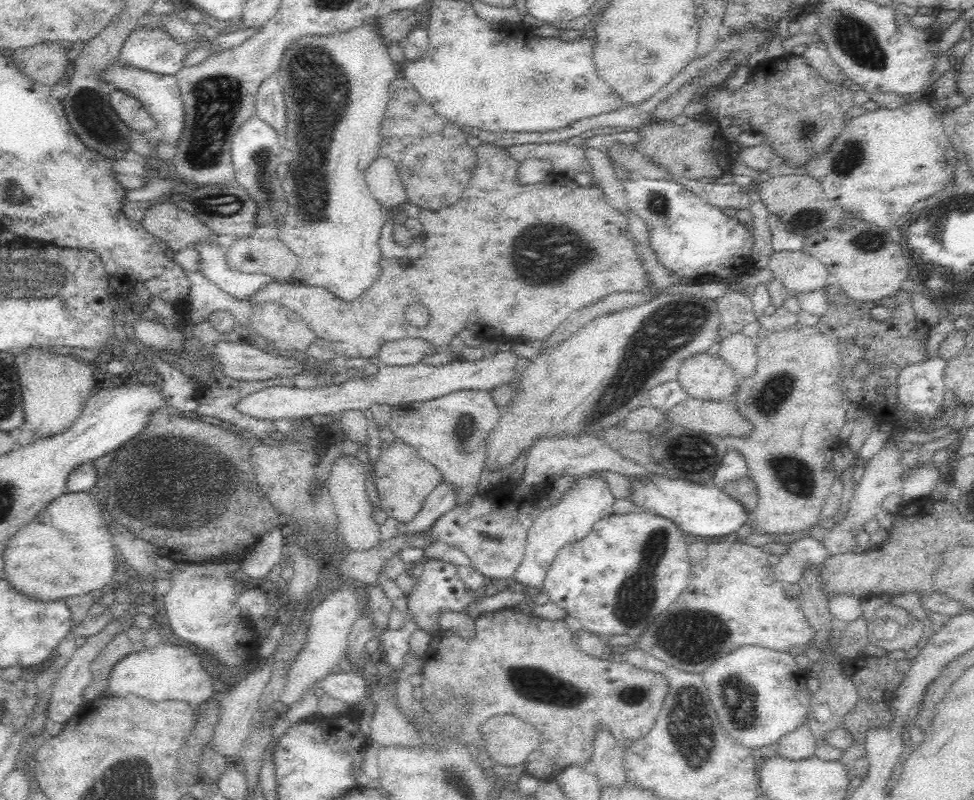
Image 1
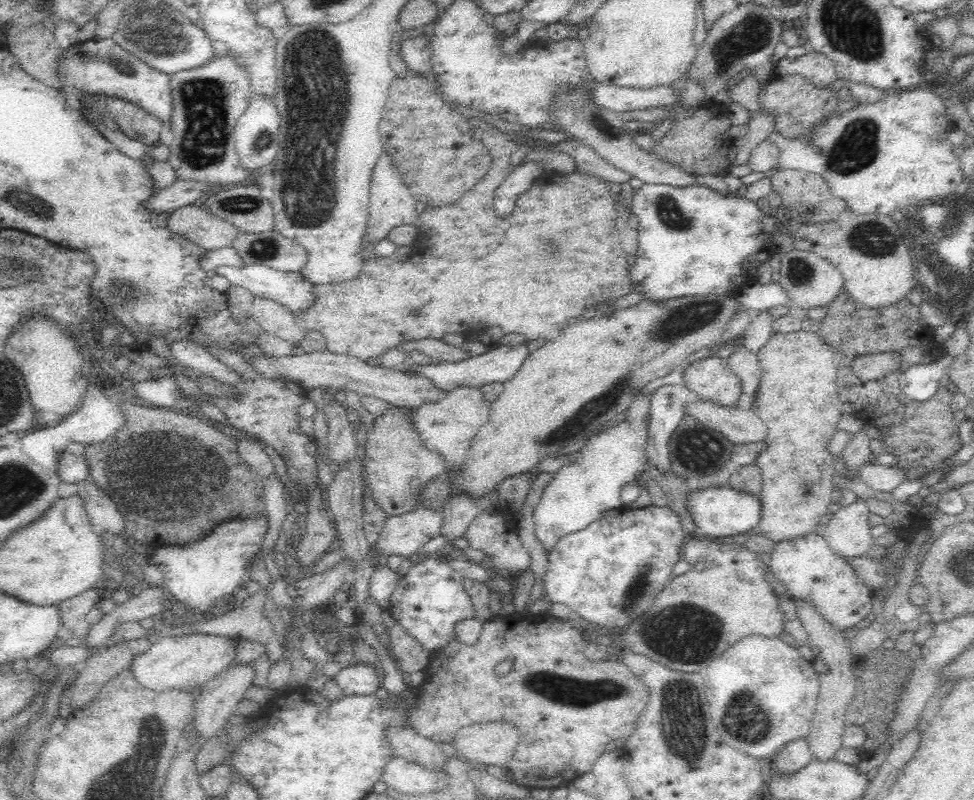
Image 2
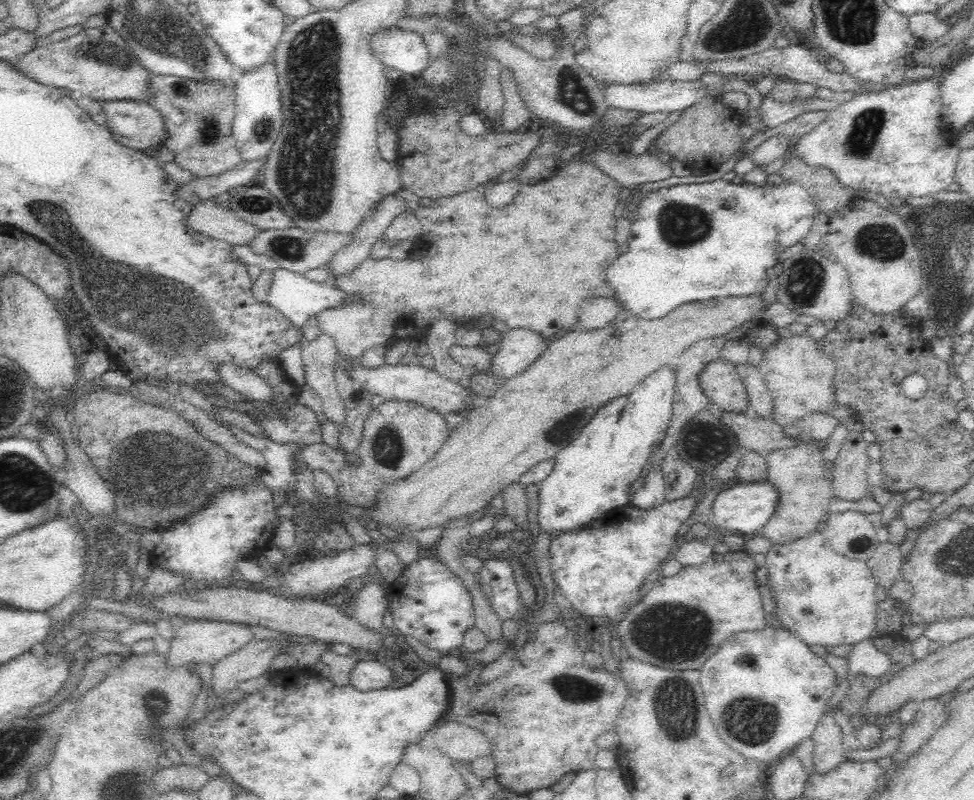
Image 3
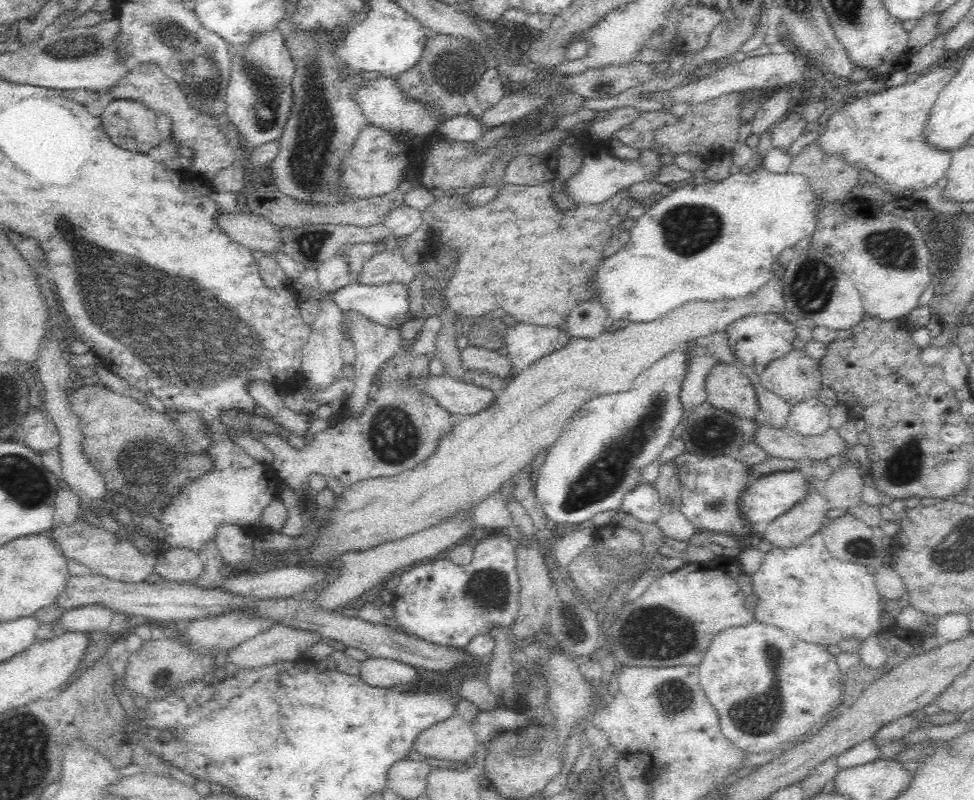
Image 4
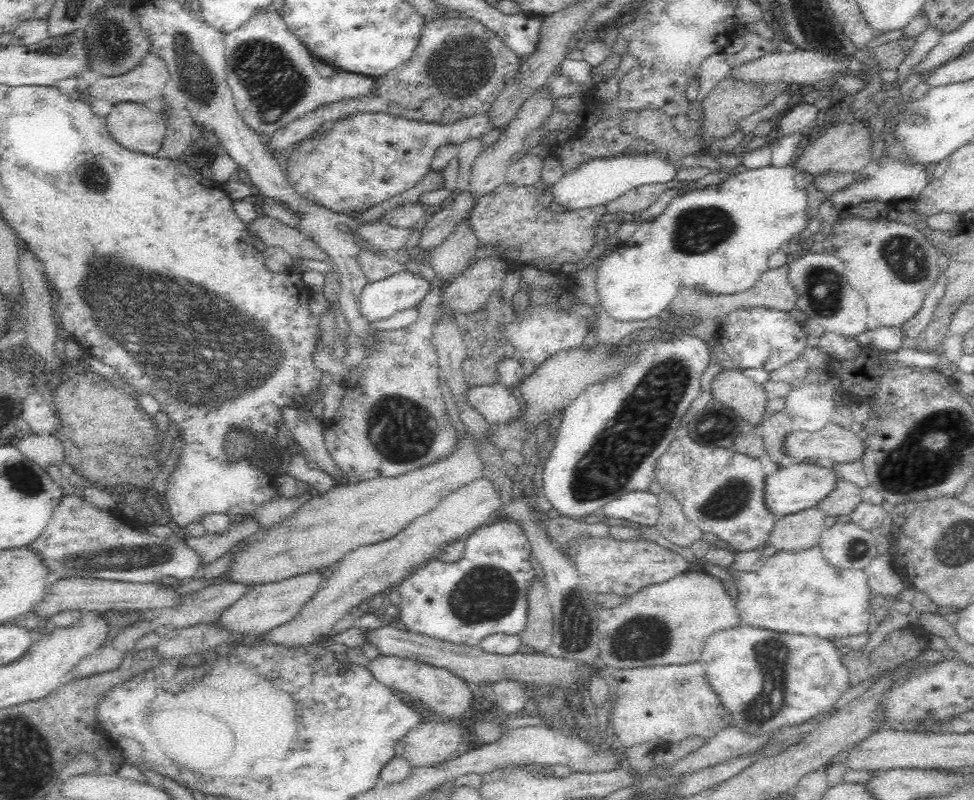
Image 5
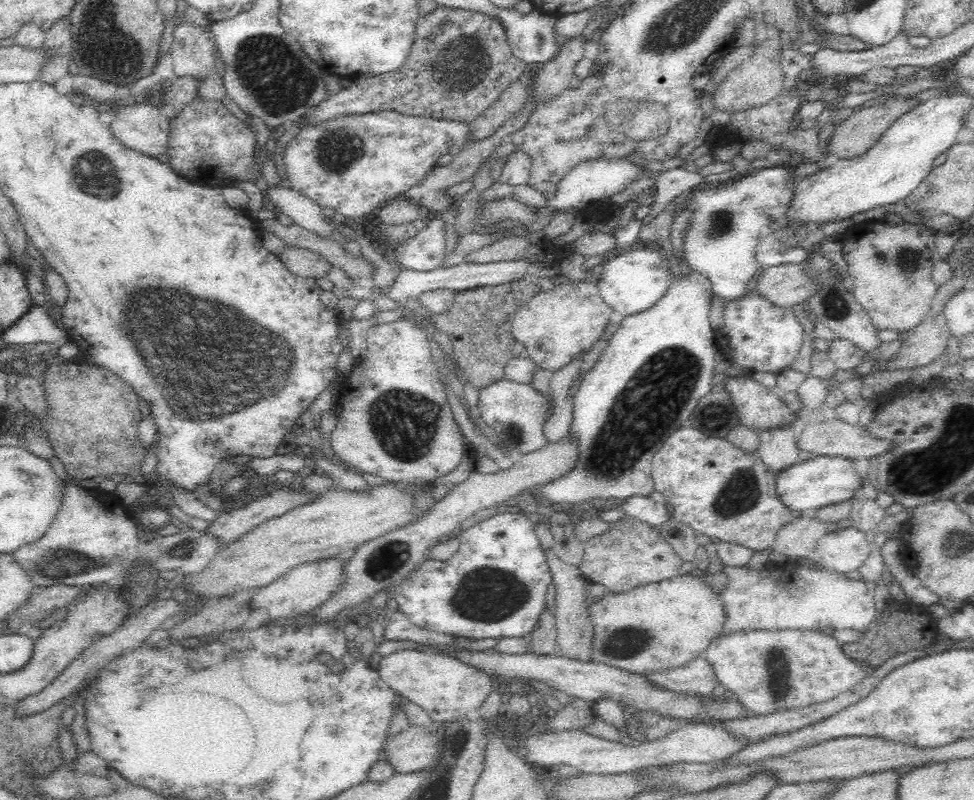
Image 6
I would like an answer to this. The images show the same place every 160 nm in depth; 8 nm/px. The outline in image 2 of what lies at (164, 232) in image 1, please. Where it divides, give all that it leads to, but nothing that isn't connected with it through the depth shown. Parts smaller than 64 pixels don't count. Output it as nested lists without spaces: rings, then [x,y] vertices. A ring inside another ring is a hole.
[[[186,205],[169,211],[167,222],[172,233],[185,236],[190,242],[207,251],[229,246],[239,233],[232,223],[220,220],[202,206]]]

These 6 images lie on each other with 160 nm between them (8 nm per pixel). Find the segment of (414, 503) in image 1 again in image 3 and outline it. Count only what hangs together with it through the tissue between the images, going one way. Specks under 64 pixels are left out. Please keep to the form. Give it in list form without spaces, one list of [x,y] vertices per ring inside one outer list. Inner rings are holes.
[[[387,400],[378,408],[371,410],[363,424],[361,443],[358,445],[359,463],[357,465],[353,467],[346,465],[346,459],[344,459],[344,453],[342,453],[340,446],[334,450],[322,440],[302,449],[297,454],[297,462],[304,464],[303,468],[328,472],[335,484],[338,484],[339,500],[345,502],[344,504],[358,510],[372,508],[378,504],[377,494],[380,490],[395,480],[405,479],[416,472],[442,448],[445,440],[449,437],[449,428],[446,424],[444,416],[434,410],[426,409],[420,404],[412,401]]]

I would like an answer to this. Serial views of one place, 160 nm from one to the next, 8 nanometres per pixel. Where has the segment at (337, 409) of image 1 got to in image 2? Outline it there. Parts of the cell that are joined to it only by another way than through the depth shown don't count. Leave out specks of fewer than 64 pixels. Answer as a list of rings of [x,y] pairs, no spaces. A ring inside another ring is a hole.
[[[527,344],[522,346],[491,345],[489,351],[480,356],[470,356],[468,359],[458,360],[454,362],[443,362],[440,364],[408,364],[404,371],[410,375],[422,375],[426,379],[432,381],[436,388],[448,392],[456,387],[472,387],[479,389],[481,386],[492,383],[505,383],[509,381],[518,372],[522,363],[529,356],[530,347]]]

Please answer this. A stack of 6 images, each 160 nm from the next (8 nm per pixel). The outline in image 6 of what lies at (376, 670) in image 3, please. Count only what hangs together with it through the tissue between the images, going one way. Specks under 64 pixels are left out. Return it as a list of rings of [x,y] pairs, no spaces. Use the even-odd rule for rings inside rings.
[[[395,651],[381,658],[377,671],[382,685],[390,687],[403,698],[422,707],[430,719],[438,724],[462,719],[470,710],[480,708],[493,687],[490,675],[448,655],[430,651]]]

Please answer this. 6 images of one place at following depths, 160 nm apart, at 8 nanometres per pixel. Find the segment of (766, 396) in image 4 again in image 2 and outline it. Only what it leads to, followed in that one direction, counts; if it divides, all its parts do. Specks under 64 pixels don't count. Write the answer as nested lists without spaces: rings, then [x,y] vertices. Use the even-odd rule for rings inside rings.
[[[742,344],[726,359],[733,373],[740,379],[741,390],[749,397],[756,394],[760,384],[761,370],[757,354]]]

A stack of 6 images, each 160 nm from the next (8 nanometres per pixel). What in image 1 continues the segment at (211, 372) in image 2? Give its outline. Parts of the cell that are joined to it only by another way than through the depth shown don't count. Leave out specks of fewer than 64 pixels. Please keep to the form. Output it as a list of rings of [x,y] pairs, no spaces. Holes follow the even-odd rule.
[[[145,312],[132,323],[134,335],[145,346],[159,350],[182,350],[183,332],[178,329],[168,329],[159,319]]]

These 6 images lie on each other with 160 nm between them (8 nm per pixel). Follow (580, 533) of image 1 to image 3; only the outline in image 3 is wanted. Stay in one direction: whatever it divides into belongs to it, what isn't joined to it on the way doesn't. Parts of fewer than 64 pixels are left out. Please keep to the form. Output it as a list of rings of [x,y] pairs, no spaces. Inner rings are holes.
[[[666,365],[650,373],[628,396],[602,408],[566,448],[556,454],[551,473],[538,484],[537,521],[547,535],[572,531],[628,503],[628,490],[641,475],[650,452],[663,442],[672,417],[675,369]]]

